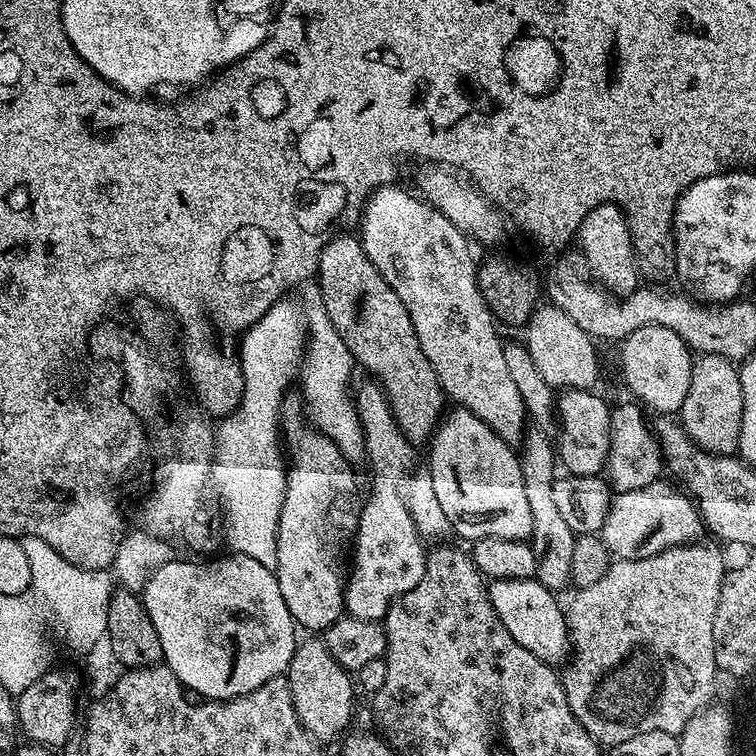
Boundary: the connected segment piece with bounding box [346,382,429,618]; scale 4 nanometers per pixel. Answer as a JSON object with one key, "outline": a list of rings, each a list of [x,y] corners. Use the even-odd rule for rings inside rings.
{"outline":[[[379,383],[364,384],[355,389],[354,401],[359,412],[360,424],[364,432],[364,451],[367,463],[372,463],[372,493],[363,501],[360,509],[360,520],[356,524],[354,545],[356,557],[350,560],[350,575],[346,580],[346,608],[351,615],[359,617],[380,618],[393,607],[394,601],[409,592],[422,578],[424,564],[428,560],[429,549],[424,548],[425,537],[418,527],[417,517],[406,499],[405,493],[400,493],[404,484],[404,475],[409,475],[408,467],[412,464],[413,441],[404,434],[392,412],[392,405],[386,399],[386,393]]]}

